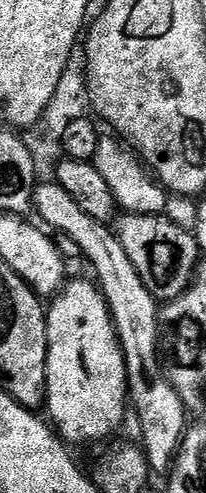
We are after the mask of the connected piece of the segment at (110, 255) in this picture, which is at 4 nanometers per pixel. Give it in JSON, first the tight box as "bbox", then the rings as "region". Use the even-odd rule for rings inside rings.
{"bbox":[32,182,187,473],"region":[[[41,182],[33,189],[32,211],[41,215],[42,225],[50,224],[52,231],[67,235],[79,246],[84,259],[93,267],[95,283],[104,296],[121,349],[125,355],[125,369],[129,375],[131,408],[137,411],[141,423],[143,451],[154,473],[168,473],[172,469],[181,439],[185,437],[187,409],[174,390],[168,375],[163,374],[163,325],[159,315],[159,301],[153,291],[143,286],[135,262],[127,258],[116,231],[106,221],[91,218],[56,182]],[[97,275],[97,276],[96,276]],[[145,443],[145,444],[144,444]]]}

